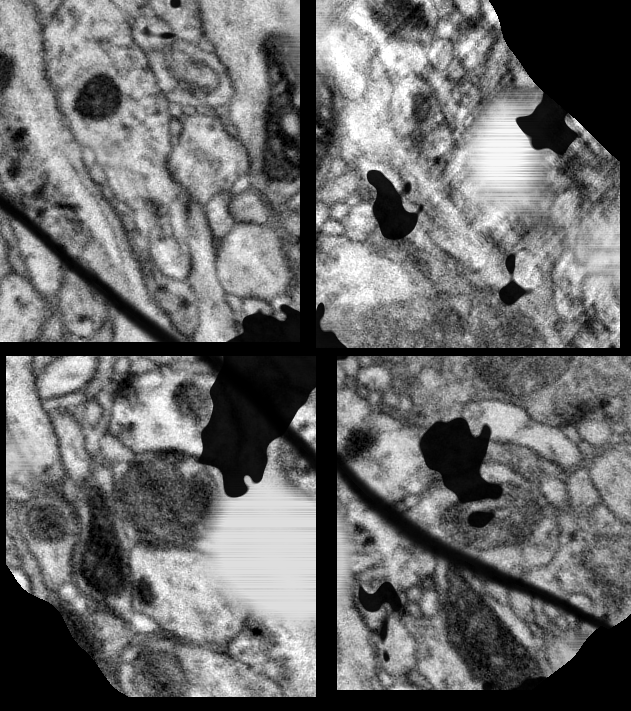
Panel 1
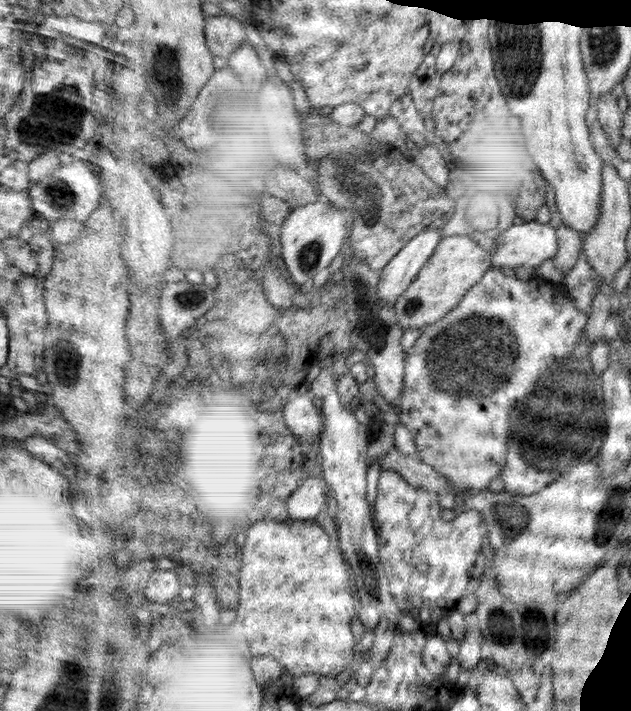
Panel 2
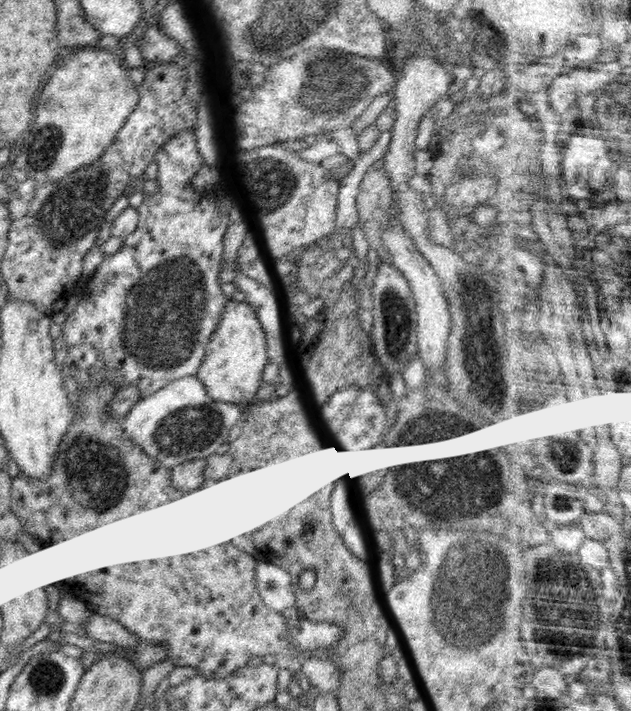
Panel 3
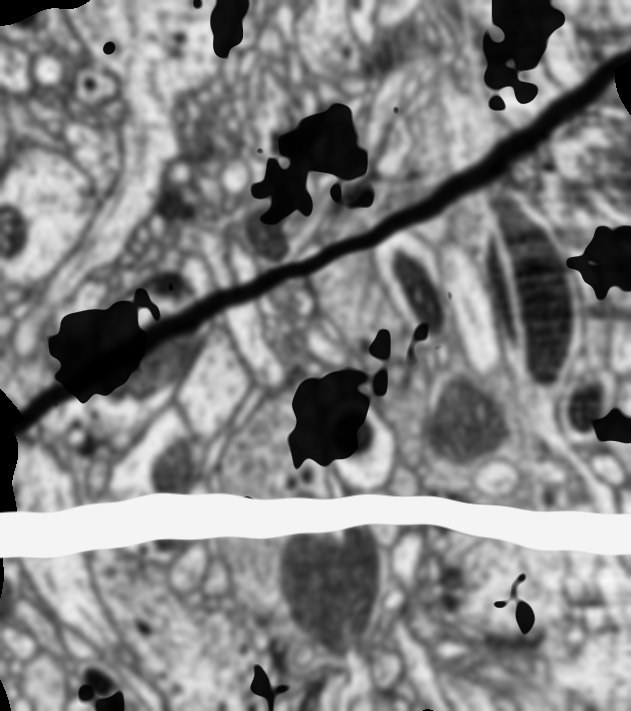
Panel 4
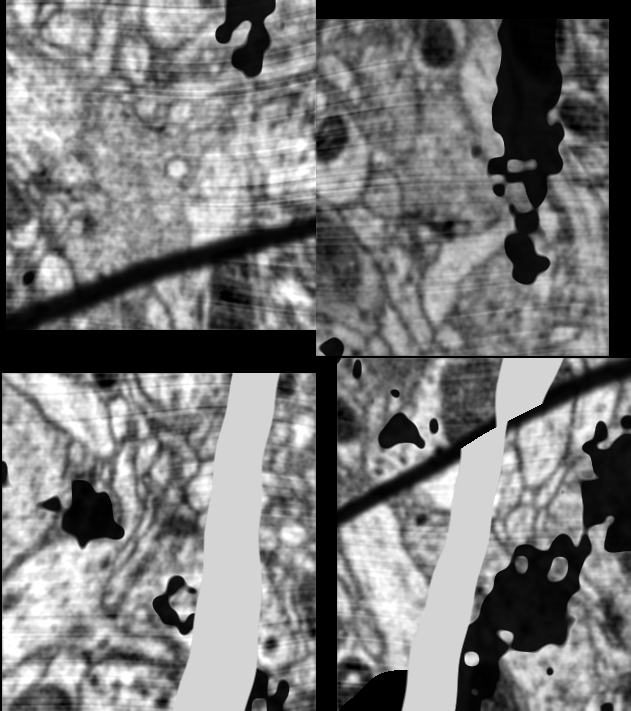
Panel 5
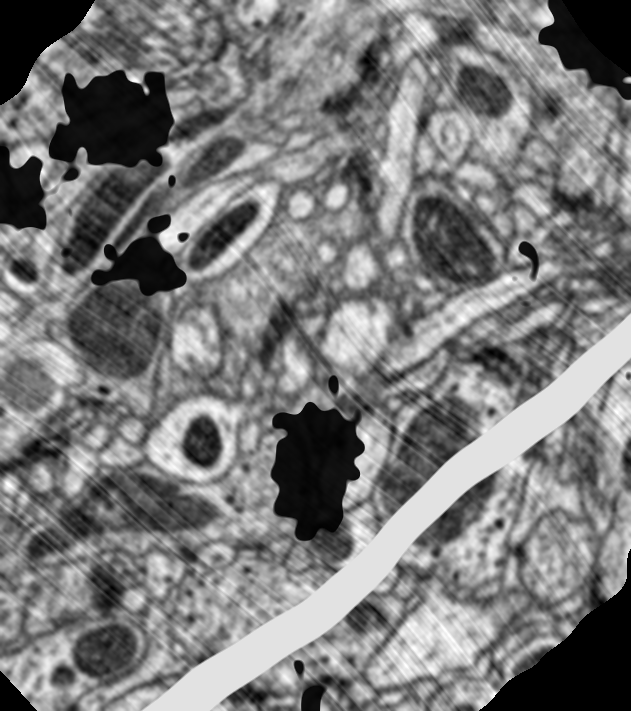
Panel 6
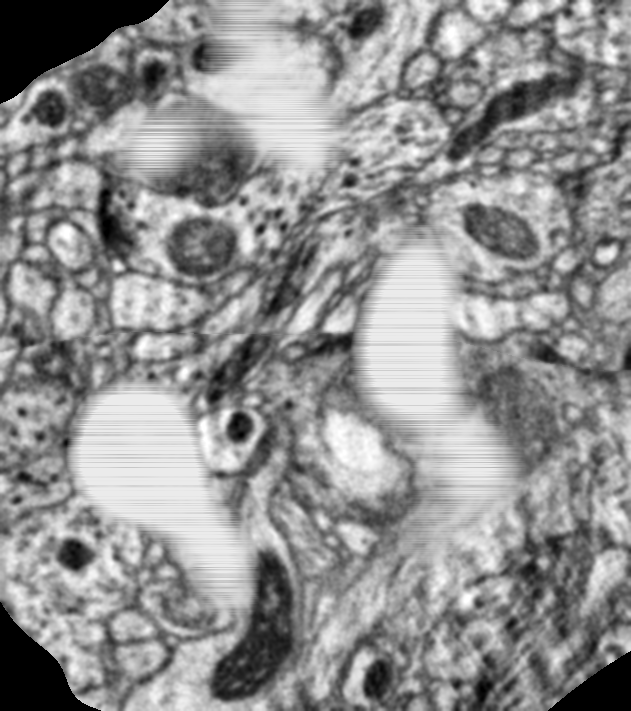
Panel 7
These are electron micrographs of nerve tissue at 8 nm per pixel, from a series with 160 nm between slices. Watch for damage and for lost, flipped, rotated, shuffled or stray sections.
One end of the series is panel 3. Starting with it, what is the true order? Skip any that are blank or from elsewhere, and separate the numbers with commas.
3, 6, 4, 5, 2, 7, 1

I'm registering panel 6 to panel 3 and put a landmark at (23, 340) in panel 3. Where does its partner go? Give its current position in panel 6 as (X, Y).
(513, 608)

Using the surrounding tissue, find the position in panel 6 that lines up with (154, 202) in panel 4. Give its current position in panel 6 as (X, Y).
(567, 321)

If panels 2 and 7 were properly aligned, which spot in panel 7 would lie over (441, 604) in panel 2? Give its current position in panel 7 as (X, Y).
(416, 105)

